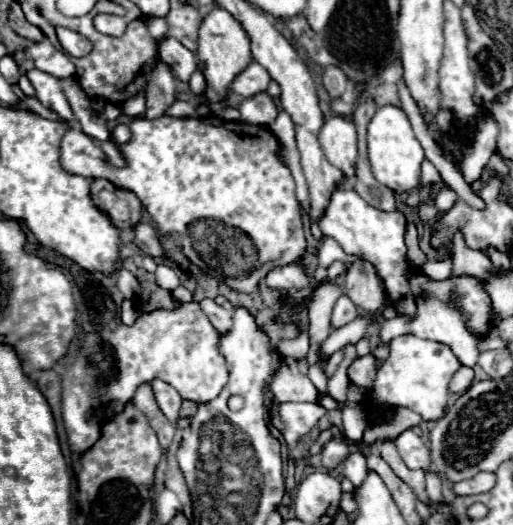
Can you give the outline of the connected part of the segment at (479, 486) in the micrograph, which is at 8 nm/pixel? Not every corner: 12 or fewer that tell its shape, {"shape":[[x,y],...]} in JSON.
{"shape":[[494,473],[454,483],[456,495],[480,495],[496,485]]}

